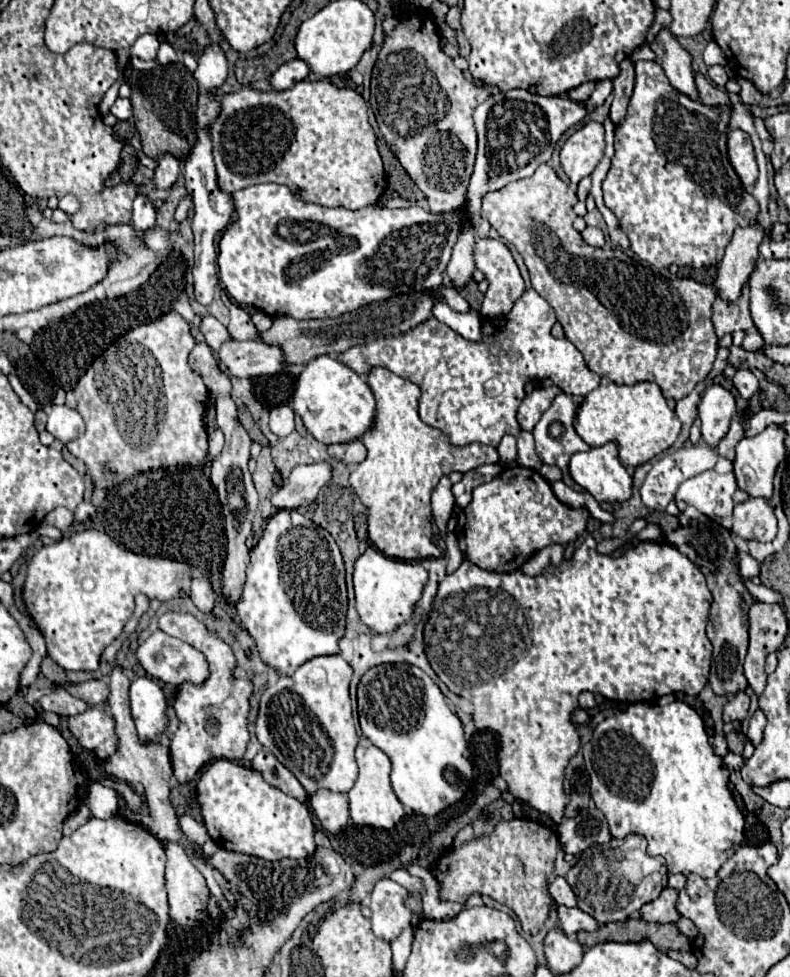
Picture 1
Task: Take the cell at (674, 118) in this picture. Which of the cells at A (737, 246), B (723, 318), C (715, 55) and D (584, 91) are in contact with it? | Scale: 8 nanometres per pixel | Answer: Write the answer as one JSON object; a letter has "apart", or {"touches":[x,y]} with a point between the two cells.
{"A":{"touches":[731,238]},"B":"apart","C":"apart","D":"apart"}

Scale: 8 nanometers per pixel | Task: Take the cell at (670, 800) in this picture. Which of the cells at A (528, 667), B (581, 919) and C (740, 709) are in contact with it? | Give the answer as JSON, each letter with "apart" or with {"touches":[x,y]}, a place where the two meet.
{"A":{"touches":[641,701]},"B":"apart","C":"apart"}

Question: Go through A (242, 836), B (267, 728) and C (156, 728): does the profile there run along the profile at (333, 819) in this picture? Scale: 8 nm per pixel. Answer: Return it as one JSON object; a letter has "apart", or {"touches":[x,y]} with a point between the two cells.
{"A":{"touches":[311,812]},"B":{"touches":[327,789]},"C":"apart"}

